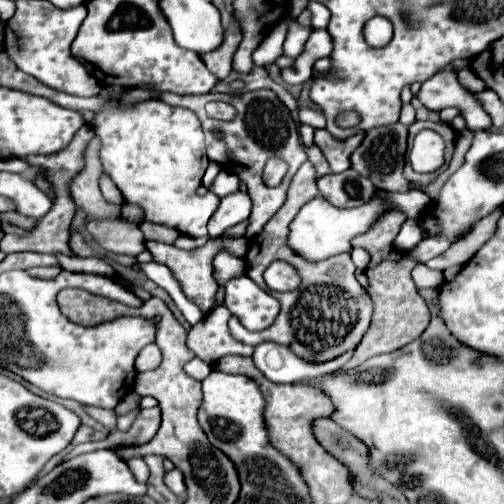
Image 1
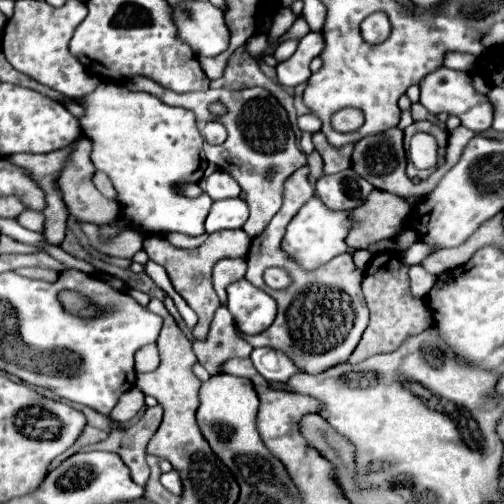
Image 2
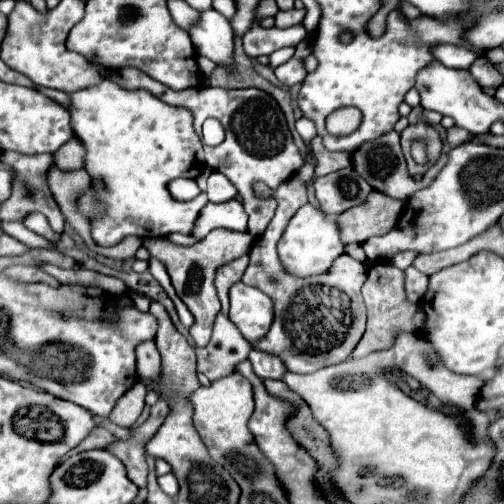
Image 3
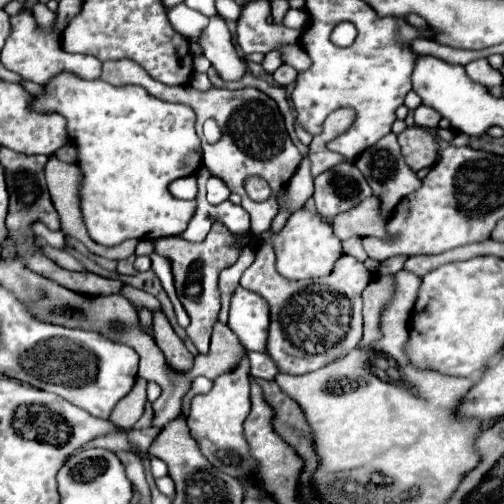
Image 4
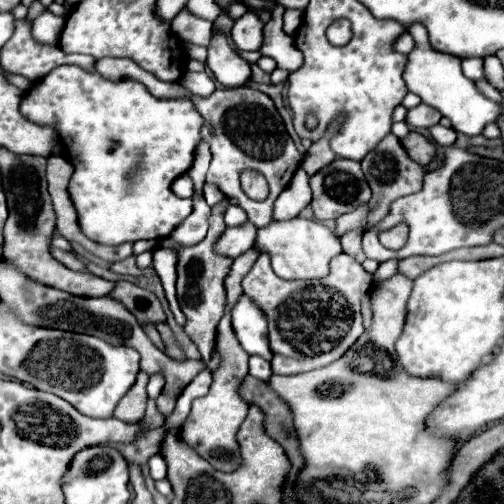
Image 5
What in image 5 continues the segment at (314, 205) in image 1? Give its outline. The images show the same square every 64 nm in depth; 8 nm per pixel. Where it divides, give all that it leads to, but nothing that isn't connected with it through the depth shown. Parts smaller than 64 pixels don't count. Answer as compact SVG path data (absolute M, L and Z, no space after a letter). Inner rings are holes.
M292 218L286 222L272 222L258 230L256 248L270 256L276 276L284 280L298 278L324 278L328 274L328 262L342 252L338 236L316 220Z

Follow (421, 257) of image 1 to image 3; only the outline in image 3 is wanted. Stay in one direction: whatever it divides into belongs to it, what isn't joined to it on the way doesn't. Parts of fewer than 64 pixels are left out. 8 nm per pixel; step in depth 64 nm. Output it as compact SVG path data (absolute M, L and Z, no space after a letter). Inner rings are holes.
M404 252L404 254L396 254L396 256L390 260L390 264L396 266L396 268L400 268L400 270L406 270L406 268L412 264L414 258L416 258L414 252Z

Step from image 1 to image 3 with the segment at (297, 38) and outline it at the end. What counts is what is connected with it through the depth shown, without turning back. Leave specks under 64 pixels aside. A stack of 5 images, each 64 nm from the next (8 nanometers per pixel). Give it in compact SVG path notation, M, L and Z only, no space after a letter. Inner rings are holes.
M280 48L280 50L276 50L276 52L272 52L270 54L270 62L268 62L268 66L274 70L274 68L278 68L280 64L284 64L284 62L288 62L290 58L292 58L292 54L294 54L294 48Z

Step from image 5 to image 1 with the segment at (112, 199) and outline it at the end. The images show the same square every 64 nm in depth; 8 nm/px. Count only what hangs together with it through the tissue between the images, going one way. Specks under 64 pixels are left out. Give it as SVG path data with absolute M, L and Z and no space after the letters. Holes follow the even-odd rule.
M102 88L98 96L106 100L106 106L102 106L94 114L94 120L90 122L94 134L102 142L98 156L100 156L104 172L118 186L118 190L124 196L124 202L136 204L144 210L146 222L174 228L186 236L208 236L206 222L214 214L220 198L214 194L204 194L204 196L196 194L196 188L202 184L202 176L208 166L204 132L202 132L202 126L196 114L188 108L168 106L162 100L144 100L132 106L120 106L118 104L120 92L126 92L126 90L124 88Z

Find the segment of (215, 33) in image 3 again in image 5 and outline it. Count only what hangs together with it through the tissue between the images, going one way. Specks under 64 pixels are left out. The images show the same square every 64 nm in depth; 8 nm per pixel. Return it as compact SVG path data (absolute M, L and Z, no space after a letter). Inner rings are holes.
M216 28L214 38L208 46L206 66L214 72L216 80L226 88L242 88L252 78L250 64L236 54L236 50L228 44L228 38Z

